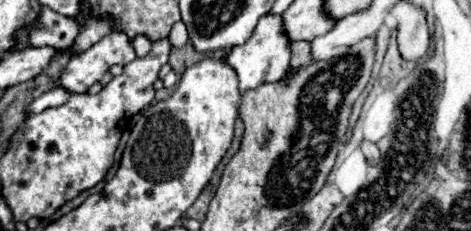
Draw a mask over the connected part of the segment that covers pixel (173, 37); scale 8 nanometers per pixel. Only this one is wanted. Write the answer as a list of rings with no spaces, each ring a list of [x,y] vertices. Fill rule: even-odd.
[[[178,21],[178,23],[172,27],[168,39],[170,39],[170,43],[172,43],[174,47],[182,47],[182,45],[188,43],[188,31],[186,31],[186,27],[184,27],[182,21]]]

